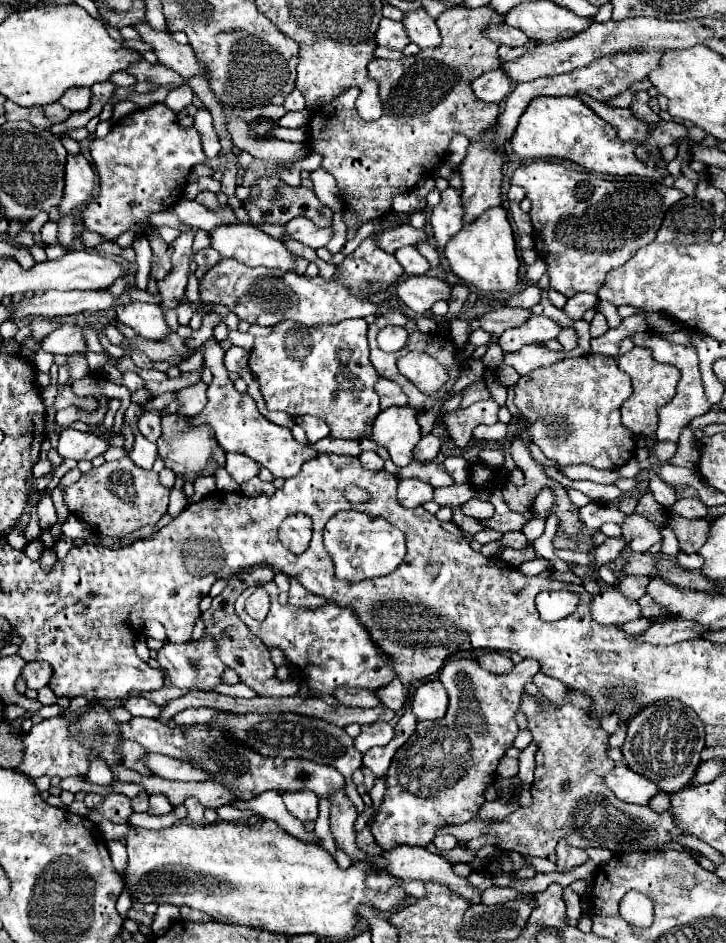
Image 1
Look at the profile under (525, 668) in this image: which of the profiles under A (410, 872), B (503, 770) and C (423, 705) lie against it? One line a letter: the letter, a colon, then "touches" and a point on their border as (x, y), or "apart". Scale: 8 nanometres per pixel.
A: touches (405, 844)
B: touches (498, 764)
C: touches (447, 703)

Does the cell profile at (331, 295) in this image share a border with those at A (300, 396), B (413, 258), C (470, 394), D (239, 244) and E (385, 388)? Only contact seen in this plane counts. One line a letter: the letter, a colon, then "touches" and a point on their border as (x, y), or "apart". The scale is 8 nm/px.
A: touches (316, 325)
B: touches (399, 263)
C: apart
D: touches (257, 266)
E: apart

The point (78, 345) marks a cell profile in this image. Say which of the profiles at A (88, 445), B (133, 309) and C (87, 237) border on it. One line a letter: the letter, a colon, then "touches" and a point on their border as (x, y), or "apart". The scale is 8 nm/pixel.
A: apart
B: apart
C: apart

